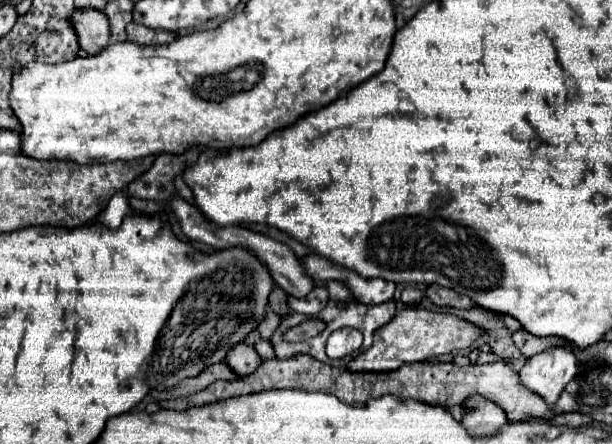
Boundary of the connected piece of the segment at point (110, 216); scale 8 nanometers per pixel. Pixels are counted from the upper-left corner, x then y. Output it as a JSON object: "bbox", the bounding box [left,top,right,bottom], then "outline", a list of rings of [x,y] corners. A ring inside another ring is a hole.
{"bbox":[95,191,135,229],"outline":[[[119,191],[111,197],[111,201],[107,203],[105,211],[99,215],[99,219],[95,219],[95,225],[103,225],[107,229],[119,229],[123,219],[127,215],[133,215],[135,211],[131,209],[131,205],[127,203],[127,197]]]}

